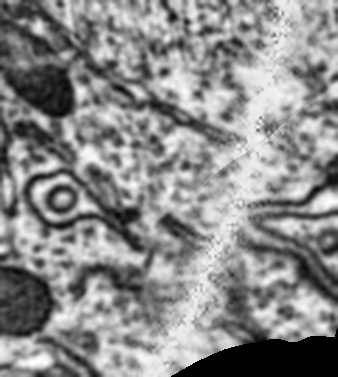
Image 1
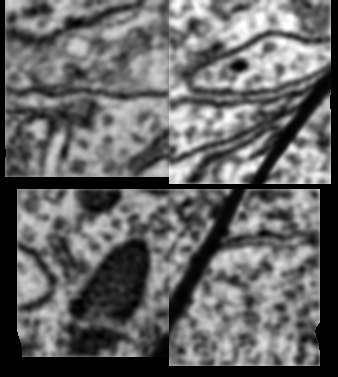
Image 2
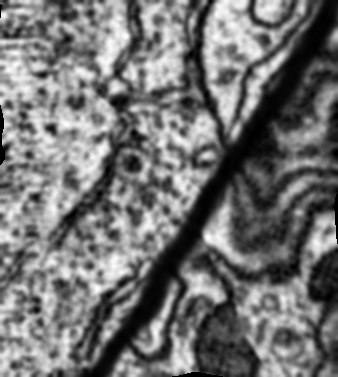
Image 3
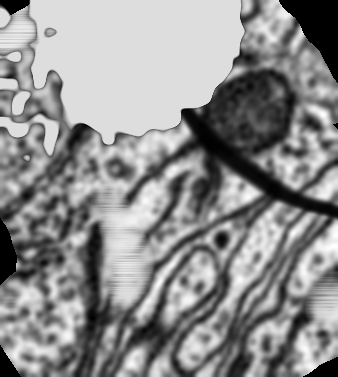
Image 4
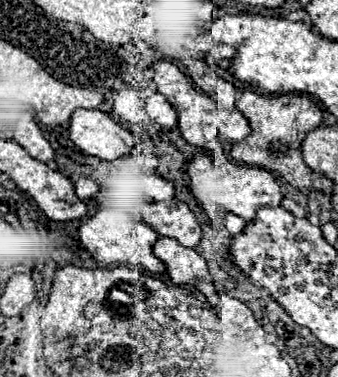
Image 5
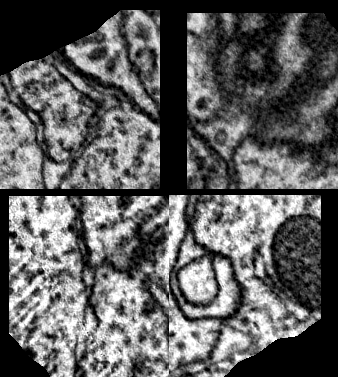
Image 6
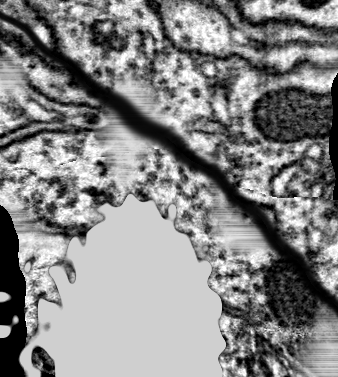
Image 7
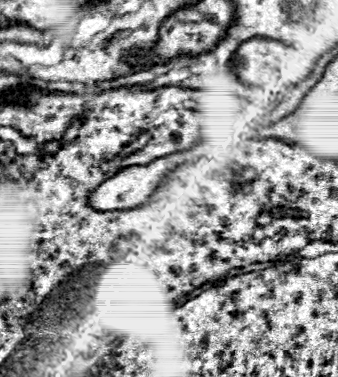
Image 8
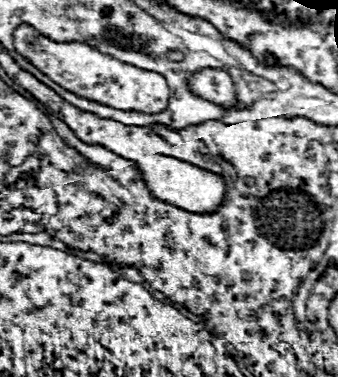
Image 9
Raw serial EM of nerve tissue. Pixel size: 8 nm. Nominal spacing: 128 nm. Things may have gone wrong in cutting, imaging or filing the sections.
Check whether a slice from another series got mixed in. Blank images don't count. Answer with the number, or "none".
5

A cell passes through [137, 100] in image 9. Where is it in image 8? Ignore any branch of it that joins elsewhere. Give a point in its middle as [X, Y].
[259, 62]

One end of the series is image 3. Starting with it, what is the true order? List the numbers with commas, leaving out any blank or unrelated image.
3, 6, 1, 7, 8, 2, 9, 4

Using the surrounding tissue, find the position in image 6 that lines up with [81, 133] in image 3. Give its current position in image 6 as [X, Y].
[32, 214]

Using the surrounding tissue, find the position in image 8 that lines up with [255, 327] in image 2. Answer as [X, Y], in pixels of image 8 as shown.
[293, 345]

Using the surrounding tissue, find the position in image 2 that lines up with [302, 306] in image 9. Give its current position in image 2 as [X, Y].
[85, 279]

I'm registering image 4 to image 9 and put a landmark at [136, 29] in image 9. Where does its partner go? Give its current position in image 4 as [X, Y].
[222, 343]

